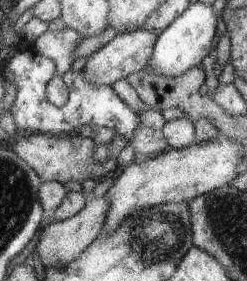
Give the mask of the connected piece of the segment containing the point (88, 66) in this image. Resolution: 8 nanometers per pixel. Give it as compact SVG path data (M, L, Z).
M142 28L128 34L117 35L99 50L91 53L82 68L84 77L90 83L98 83L98 86L111 87L117 80L125 78L128 74L140 71L148 64L158 36L155 31L146 31Z

